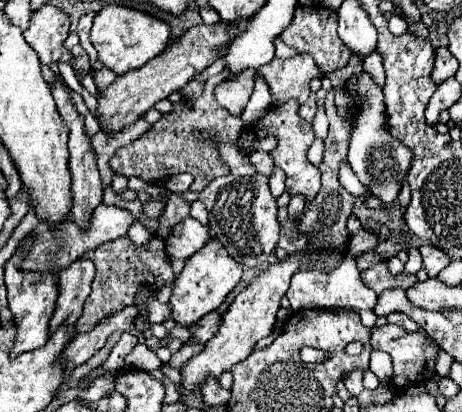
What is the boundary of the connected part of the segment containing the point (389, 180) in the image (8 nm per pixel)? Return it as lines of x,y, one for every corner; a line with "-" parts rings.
361,72
347,82
347,88
355,98
355,102
359,104
359,110
353,120
355,128
351,132
351,144
349,144
349,164
357,174
357,178
369,188
369,192
377,196
383,204
389,204
395,200
395,196
401,190
401,182
407,174
413,154
409,148
405,148
401,142
395,142
395,138
383,130
387,116
385,116
381,86
377,86
369,74

